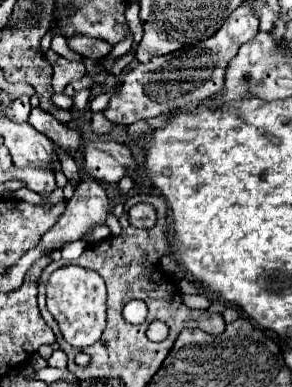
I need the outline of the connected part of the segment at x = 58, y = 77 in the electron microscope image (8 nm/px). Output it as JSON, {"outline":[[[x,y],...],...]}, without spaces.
{"outline":[[[49,50],[45,54],[47,62],[53,66],[53,90],[59,94],[63,92],[63,88],[71,82],[71,80],[79,80],[81,76],[85,76],[85,66],[83,62],[77,60],[67,60],[63,56],[59,56],[57,52]]]}

